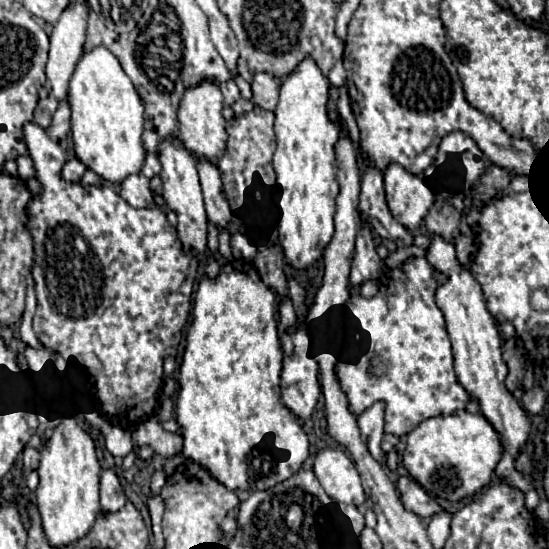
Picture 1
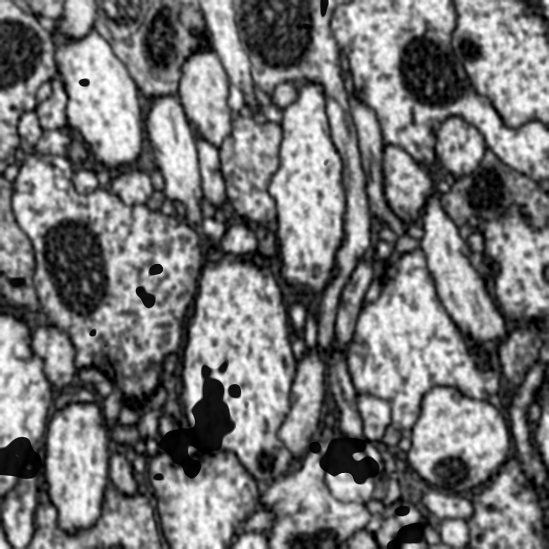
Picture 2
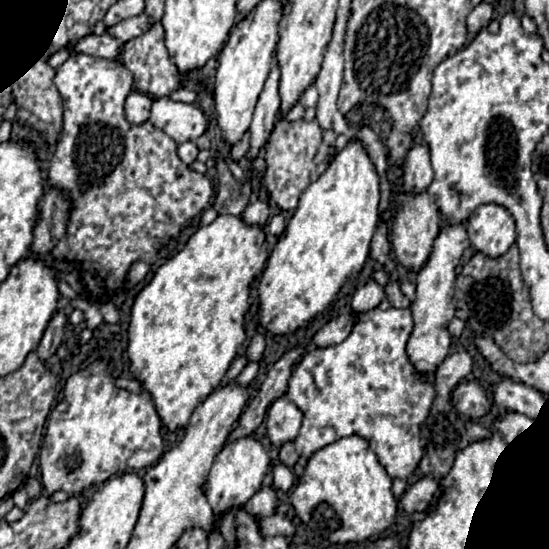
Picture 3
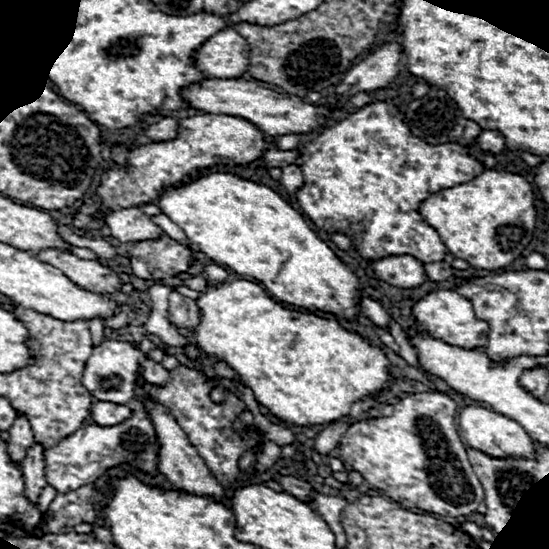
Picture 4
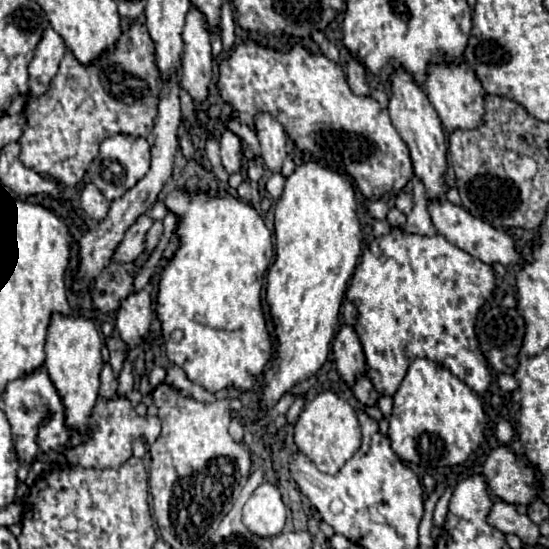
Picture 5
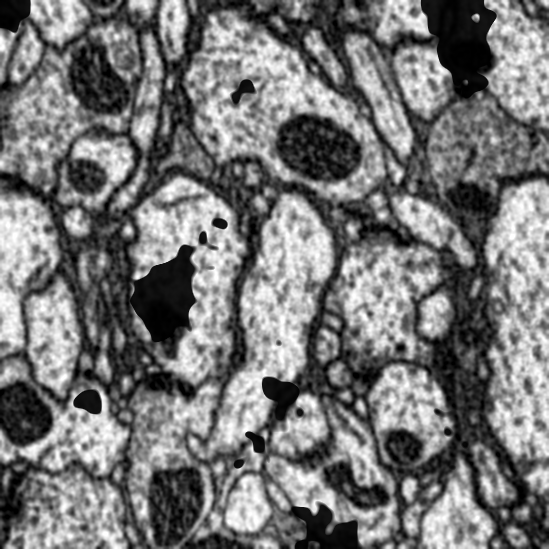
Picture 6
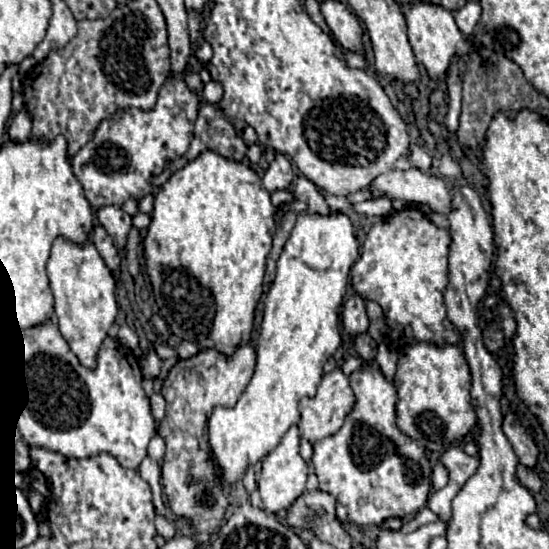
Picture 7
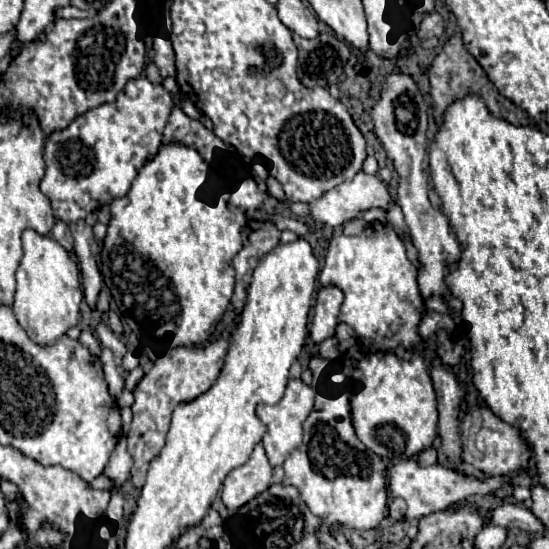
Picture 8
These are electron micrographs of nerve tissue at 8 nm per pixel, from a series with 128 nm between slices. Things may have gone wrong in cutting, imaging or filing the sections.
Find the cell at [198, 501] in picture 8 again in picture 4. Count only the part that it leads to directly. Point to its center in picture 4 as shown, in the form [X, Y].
[242, 223]

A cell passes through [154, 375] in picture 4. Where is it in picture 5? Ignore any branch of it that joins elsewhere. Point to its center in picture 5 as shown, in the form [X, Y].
[133, 245]

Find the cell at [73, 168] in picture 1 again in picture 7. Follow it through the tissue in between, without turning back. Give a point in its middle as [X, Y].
[111, 218]

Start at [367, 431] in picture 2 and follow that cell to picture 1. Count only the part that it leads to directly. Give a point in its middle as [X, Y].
[371, 424]

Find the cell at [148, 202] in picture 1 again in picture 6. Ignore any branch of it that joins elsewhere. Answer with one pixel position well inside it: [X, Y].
[99, 164]

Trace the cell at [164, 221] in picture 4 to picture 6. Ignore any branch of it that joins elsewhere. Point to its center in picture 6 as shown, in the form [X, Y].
[261, 205]

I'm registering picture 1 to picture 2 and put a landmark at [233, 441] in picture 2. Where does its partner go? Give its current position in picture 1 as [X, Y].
[222, 440]

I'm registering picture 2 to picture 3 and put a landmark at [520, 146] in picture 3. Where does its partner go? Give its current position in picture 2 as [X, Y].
[439, 47]

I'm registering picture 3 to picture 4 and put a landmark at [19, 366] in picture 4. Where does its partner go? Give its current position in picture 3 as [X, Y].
[173, 23]

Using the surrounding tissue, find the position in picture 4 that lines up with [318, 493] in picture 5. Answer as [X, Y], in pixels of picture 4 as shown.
[484, 362]

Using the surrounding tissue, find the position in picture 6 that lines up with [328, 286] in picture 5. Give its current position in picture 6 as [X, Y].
[309, 293]

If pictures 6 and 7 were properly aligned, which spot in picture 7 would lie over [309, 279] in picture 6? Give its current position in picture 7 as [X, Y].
[341, 264]

